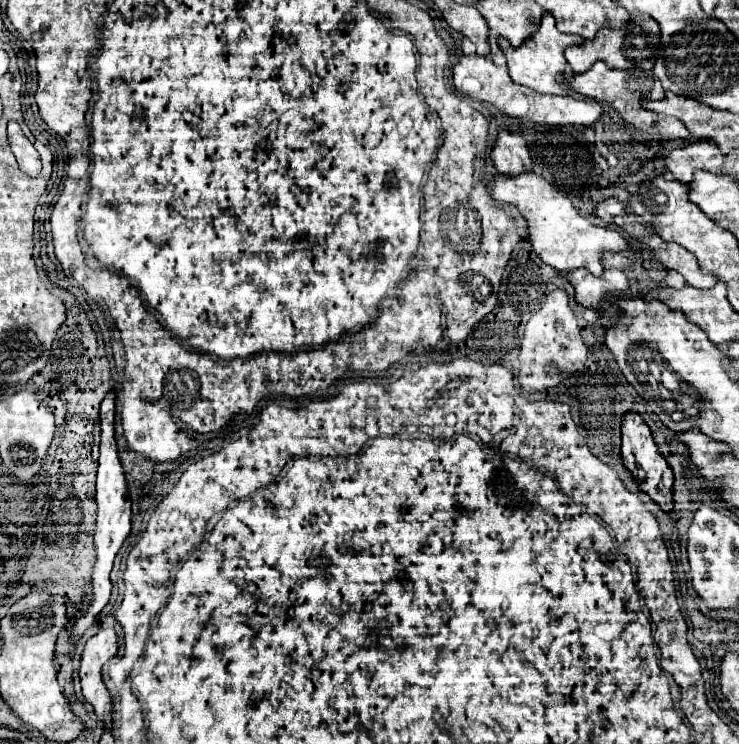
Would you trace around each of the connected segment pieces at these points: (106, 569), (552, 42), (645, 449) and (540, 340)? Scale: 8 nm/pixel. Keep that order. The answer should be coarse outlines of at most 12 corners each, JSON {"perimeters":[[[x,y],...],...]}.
{"perimeters":[[[114,393],[100,407],[92,603],[80,639],[110,599],[114,557],[130,533],[130,497],[114,441]],[[544,13],[532,41],[503,38],[512,81],[538,93],[568,95],[564,49],[584,43],[560,33]],[[622,415],[622,459],[640,489],[672,511],[672,469],[650,427]],[[556,289],[526,323],[524,393],[584,369],[586,345],[568,293]]]}

